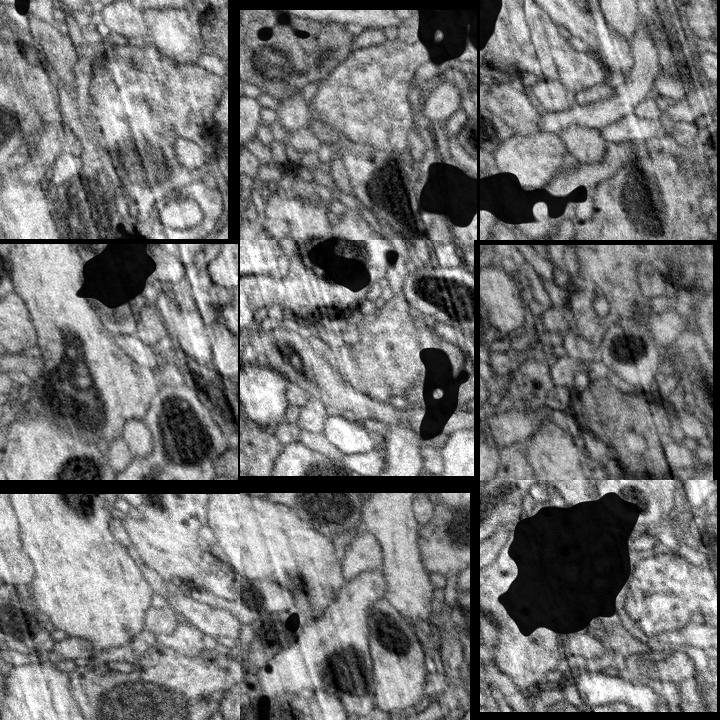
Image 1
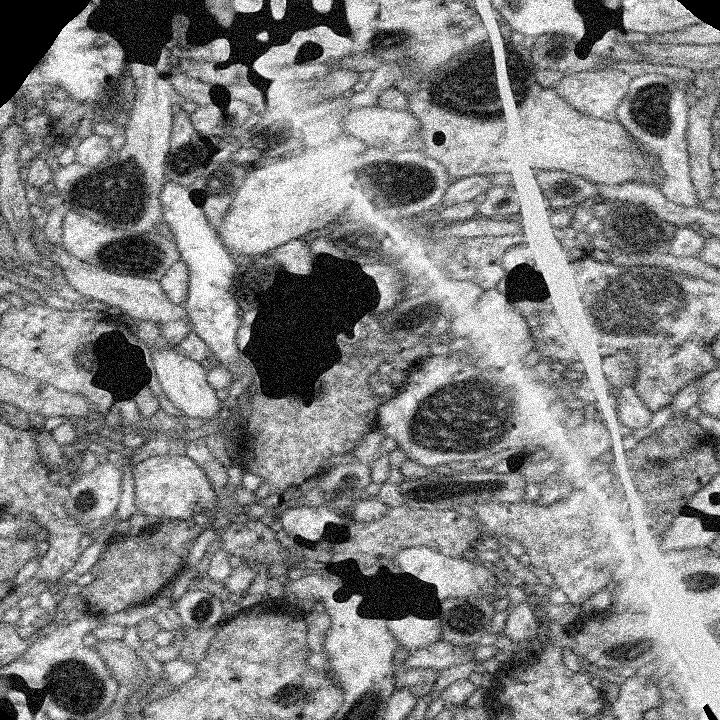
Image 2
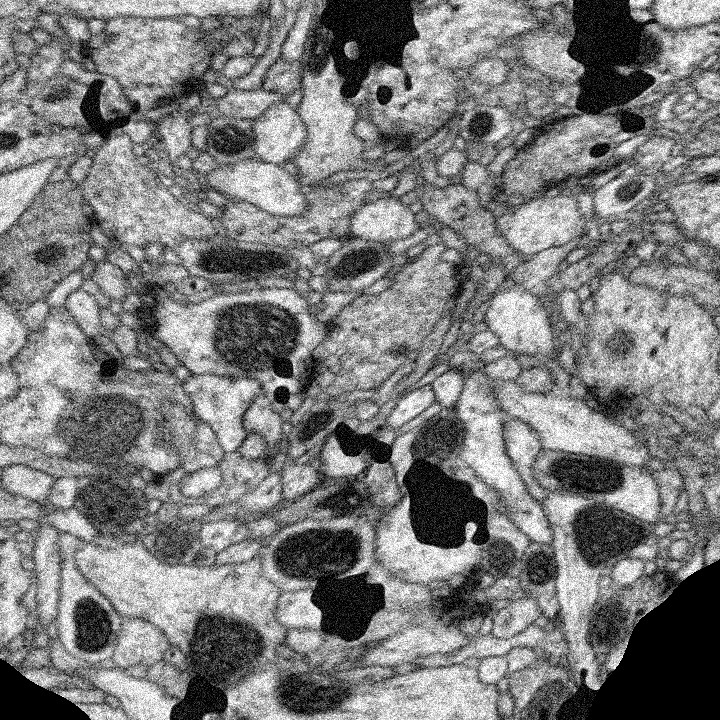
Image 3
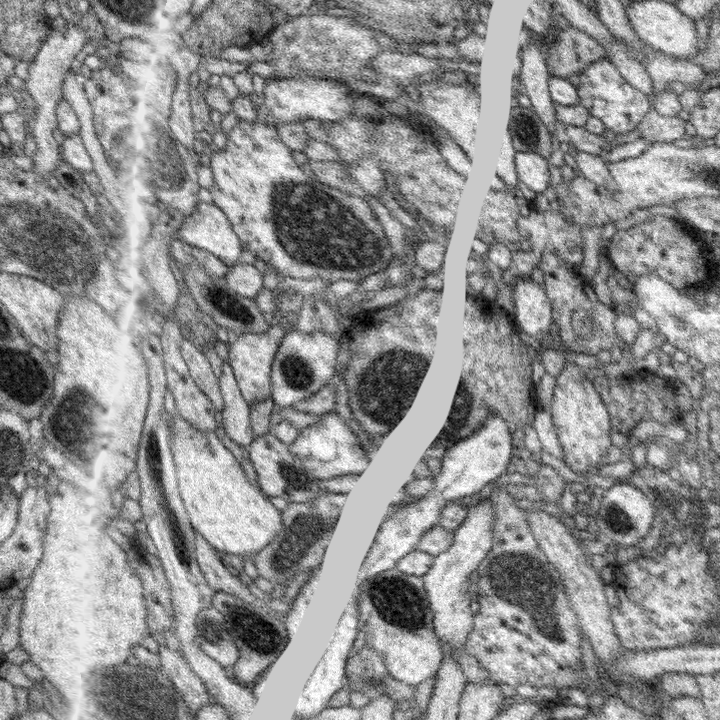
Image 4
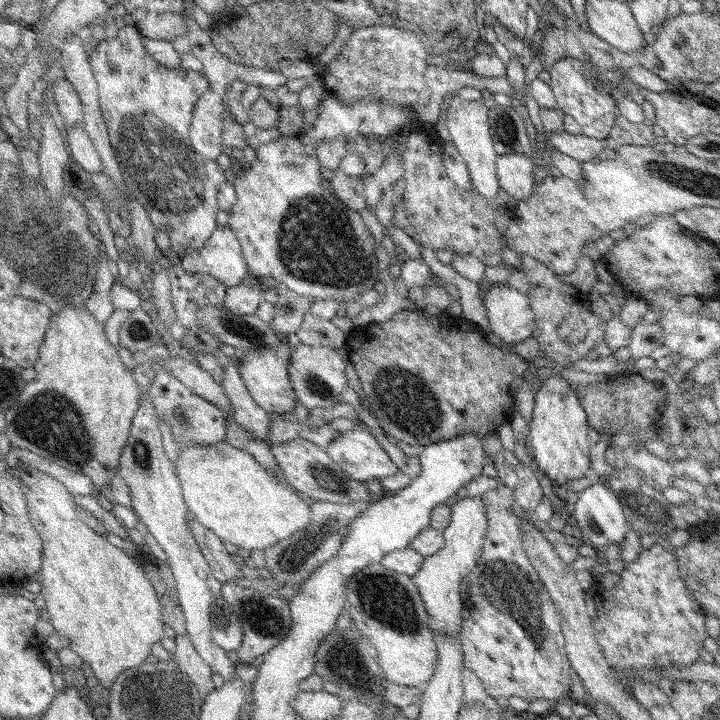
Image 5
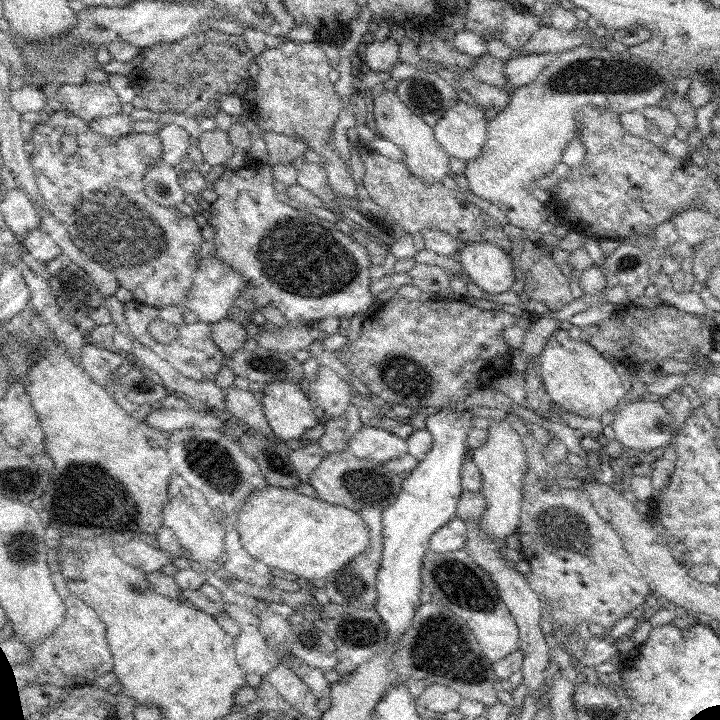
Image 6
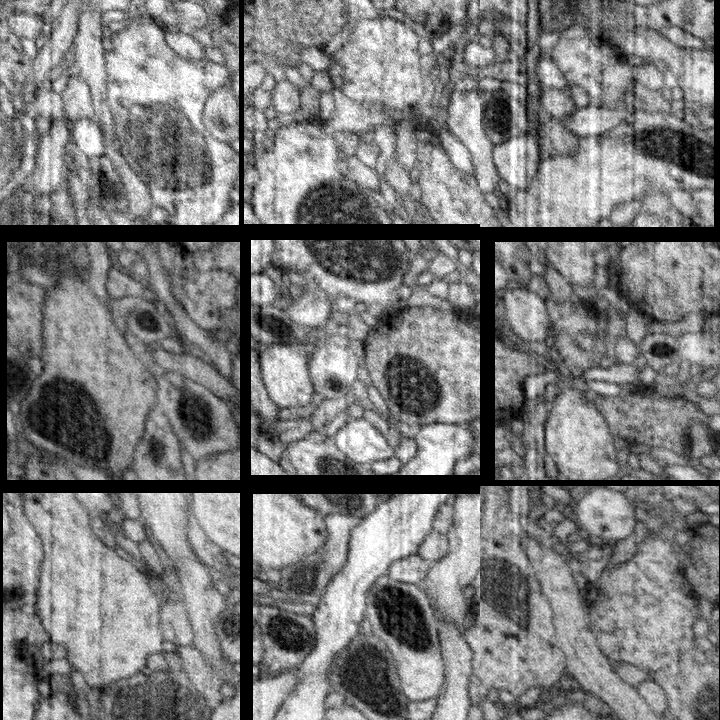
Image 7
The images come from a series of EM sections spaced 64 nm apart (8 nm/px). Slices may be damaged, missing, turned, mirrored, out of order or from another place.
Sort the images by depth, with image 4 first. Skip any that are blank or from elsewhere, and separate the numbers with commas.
4, 5, 7, 6, 2, 3, 1

